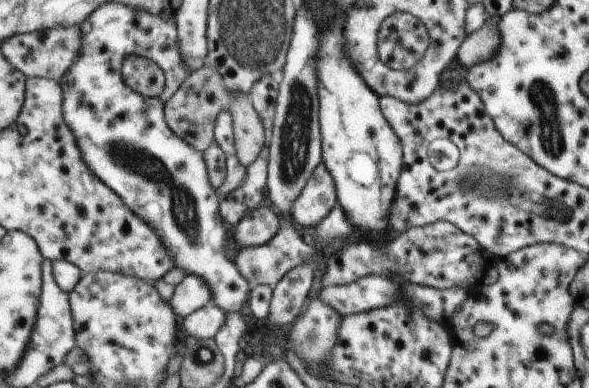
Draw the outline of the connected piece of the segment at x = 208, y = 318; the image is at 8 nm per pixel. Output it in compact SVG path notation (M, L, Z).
M210 303L183 320L184 330L191 340L214 339L226 325L227 319L226 311Z

